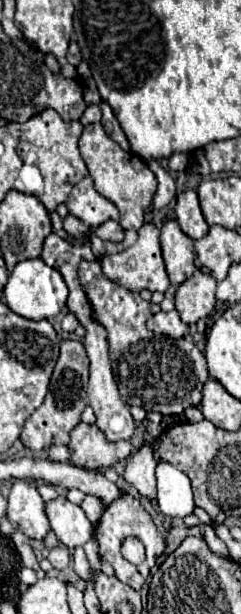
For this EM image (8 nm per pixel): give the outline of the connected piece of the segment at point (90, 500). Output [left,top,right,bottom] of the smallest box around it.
[81,496,105,522]

